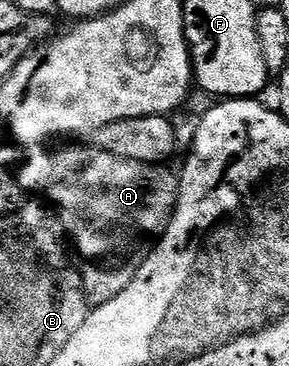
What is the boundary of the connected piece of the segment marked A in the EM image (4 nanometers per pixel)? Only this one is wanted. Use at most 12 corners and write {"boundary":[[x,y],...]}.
{"boundary":[[90,144],[30,155],[96,307],[166,235],[179,175]]}

